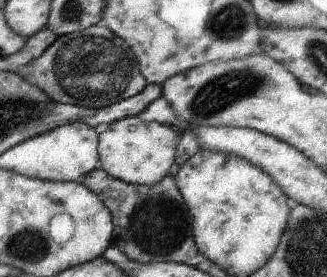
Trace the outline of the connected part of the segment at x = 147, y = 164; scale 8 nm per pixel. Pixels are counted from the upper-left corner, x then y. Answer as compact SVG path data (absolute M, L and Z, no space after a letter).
M138 115L104 126L98 138L99 168L130 185L151 186L161 182L175 163L180 132L156 122L143 122Z

